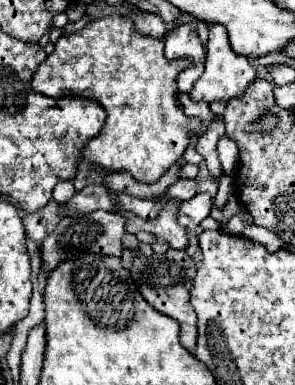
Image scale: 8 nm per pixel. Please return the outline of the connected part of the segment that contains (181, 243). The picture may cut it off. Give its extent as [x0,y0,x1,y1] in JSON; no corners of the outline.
[120,199,188,249]

